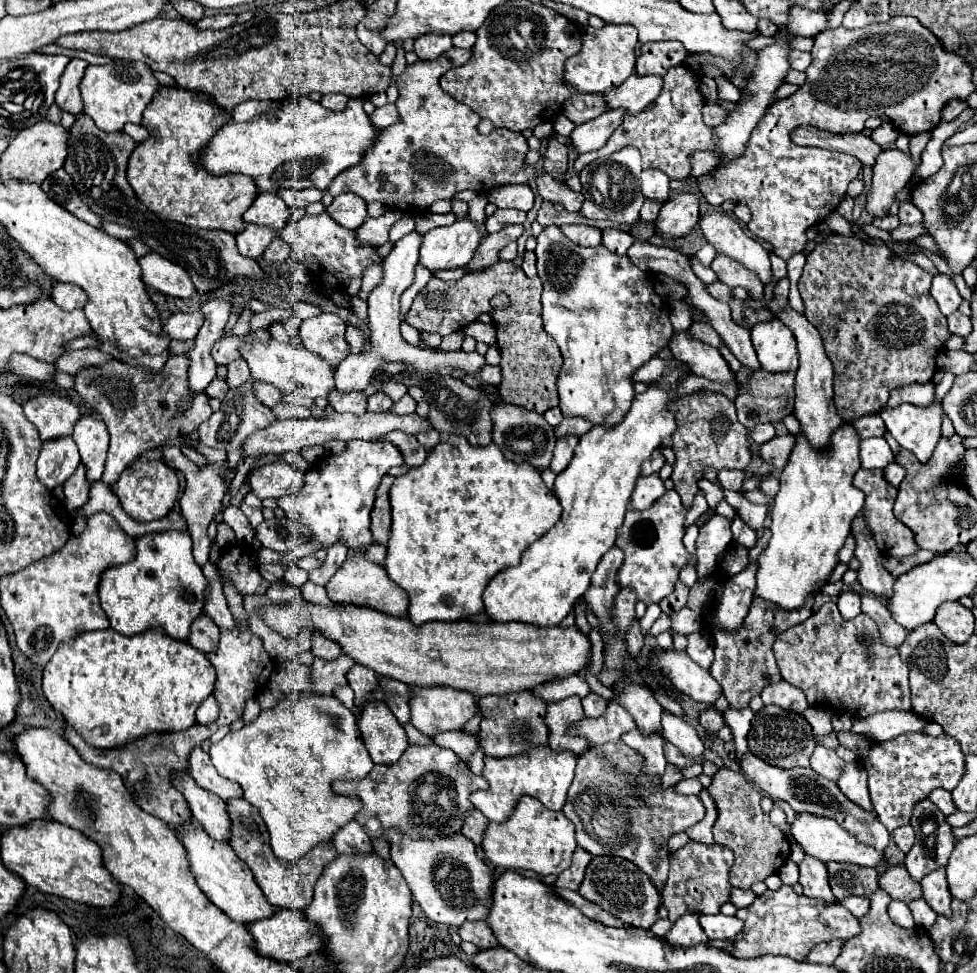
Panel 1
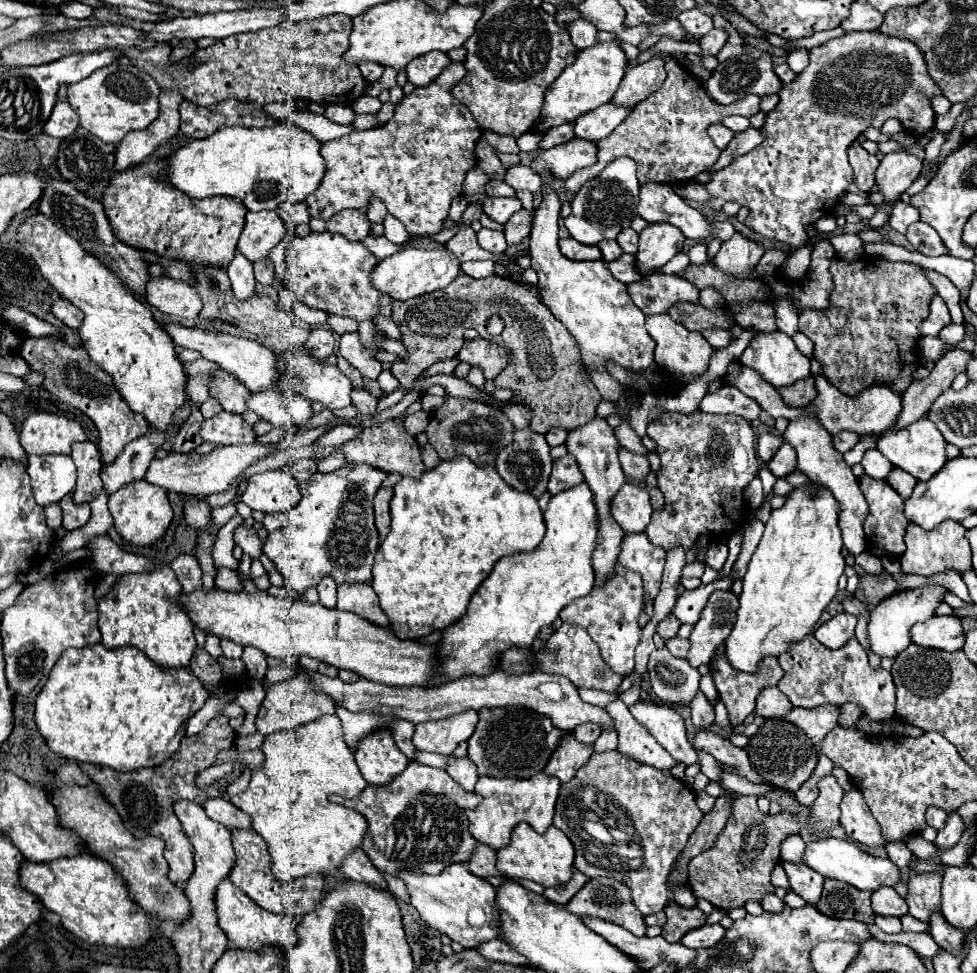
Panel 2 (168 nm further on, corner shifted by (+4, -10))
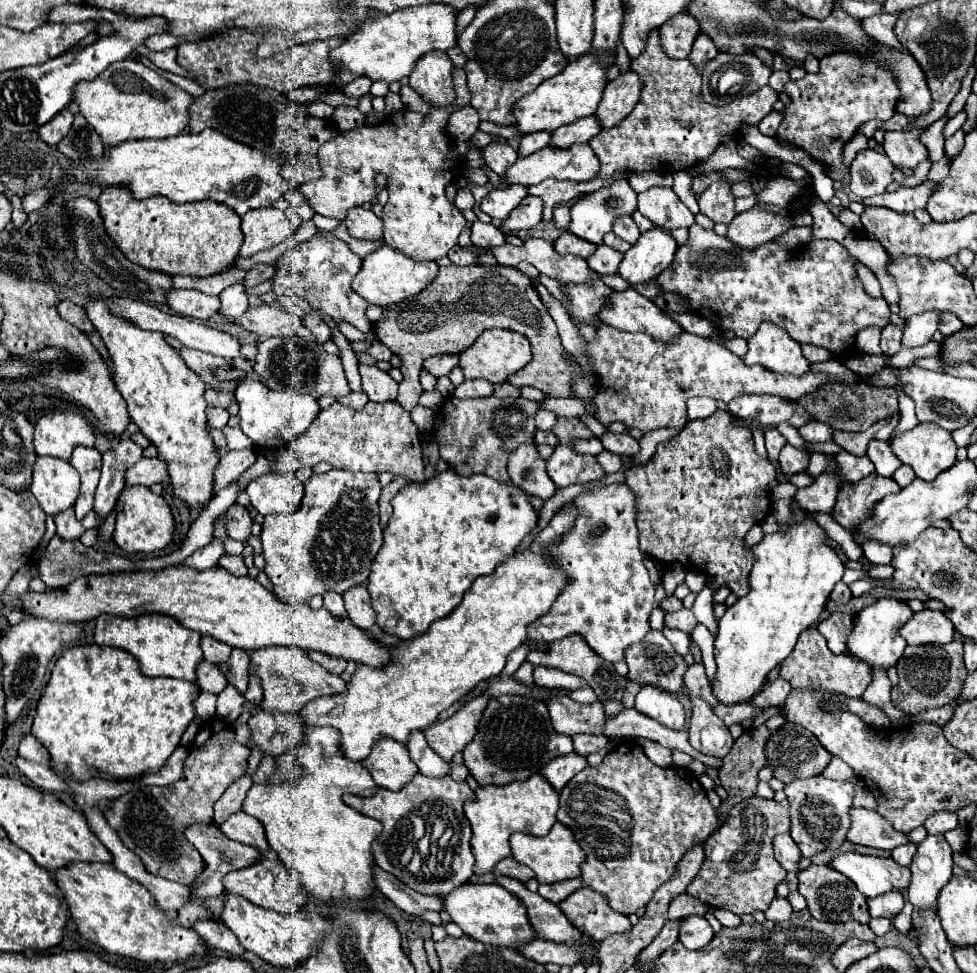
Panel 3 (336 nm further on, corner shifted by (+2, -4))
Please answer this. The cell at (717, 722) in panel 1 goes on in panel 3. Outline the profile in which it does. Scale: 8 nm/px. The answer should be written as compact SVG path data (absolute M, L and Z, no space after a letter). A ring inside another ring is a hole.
M692 664L684 676L684 684L688 688L688 694L690 698L700 698L704 702L708 702L710 706L716 706L716 696L712 694L712 686L706 678L706 672L704 672L704 664Z

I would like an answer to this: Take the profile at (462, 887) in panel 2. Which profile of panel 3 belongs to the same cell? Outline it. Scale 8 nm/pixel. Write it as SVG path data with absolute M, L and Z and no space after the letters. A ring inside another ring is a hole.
M464 882L456 886L456 890L440 896L444 902L444 910L450 914L452 922L456 922L466 936L472 940L490 944L490 946L504 946L504 948L520 948L522 944L536 938L532 930L526 908L518 902L516 896L508 894L500 884L470 884Z

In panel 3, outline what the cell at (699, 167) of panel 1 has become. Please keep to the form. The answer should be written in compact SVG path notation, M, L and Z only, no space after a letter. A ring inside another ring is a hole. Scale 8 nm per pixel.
M772 112L772 114L768 114L768 116L758 124L758 128L760 128L760 132L762 132L764 136L774 136L776 130L778 130L778 126L780 126L780 122L782 122L782 112Z

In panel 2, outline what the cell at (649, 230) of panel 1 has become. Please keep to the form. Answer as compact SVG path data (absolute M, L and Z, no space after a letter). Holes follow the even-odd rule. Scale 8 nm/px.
M632 228L622 230L616 240L618 240L620 248L622 248L624 252L628 252L628 254L634 254L634 252L638 250L638 234L636 234Z

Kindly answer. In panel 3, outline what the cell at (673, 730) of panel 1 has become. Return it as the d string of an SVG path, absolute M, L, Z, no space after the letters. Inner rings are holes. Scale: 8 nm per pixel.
M644 686L636 696L638 712L654 718L662 726L668 726L670 730L686 730L686 712L682 704L668 692L658 690L654 686Z

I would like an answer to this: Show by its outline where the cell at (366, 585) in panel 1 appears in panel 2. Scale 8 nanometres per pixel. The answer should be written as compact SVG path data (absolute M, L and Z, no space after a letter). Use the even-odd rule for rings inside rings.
M344 584L338 586L338 608L346 612L354 612L360 618L378 624L380 628L388 628L390 622L378 604L378 596L370 584Z

